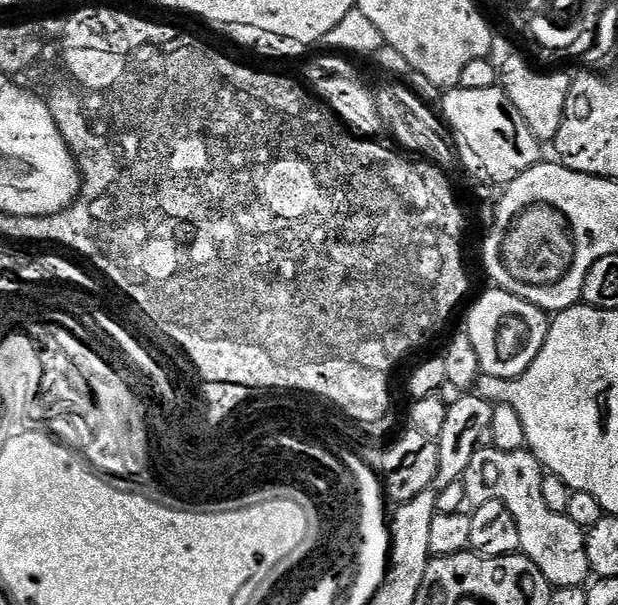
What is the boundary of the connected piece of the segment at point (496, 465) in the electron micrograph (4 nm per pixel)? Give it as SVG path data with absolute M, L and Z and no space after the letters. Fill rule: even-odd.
M480 448L473 455L473 463L469 463L462 483L468 491L473 491L474 496L475 493L479 496L480 502L500 501L509 507L509 511L513 511L513 519L517 519L517 531L521 531L522 556L537 566L552 587L564 589L586 586L593 577L587 554L587 534L566 513L553 511L549 503L545 503L542 490L544 476L543 466L526 448L517 451Z

